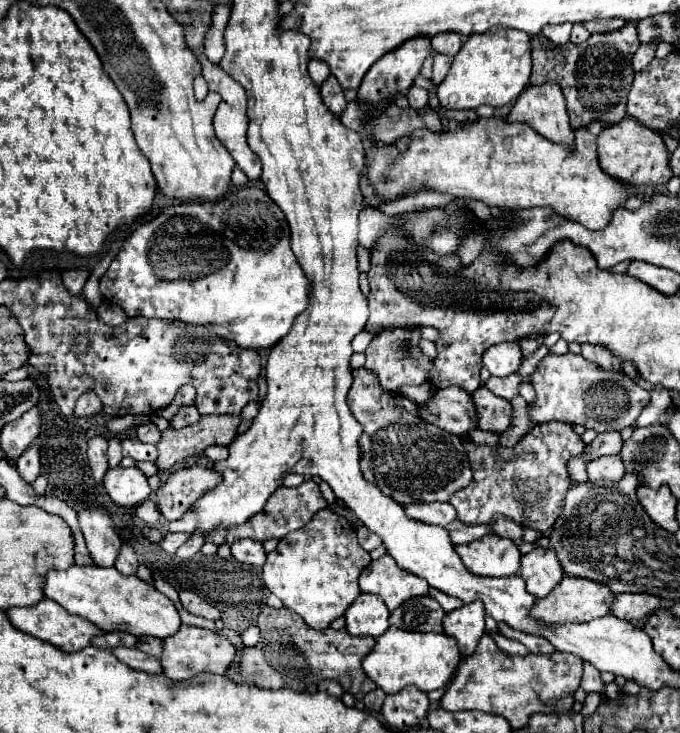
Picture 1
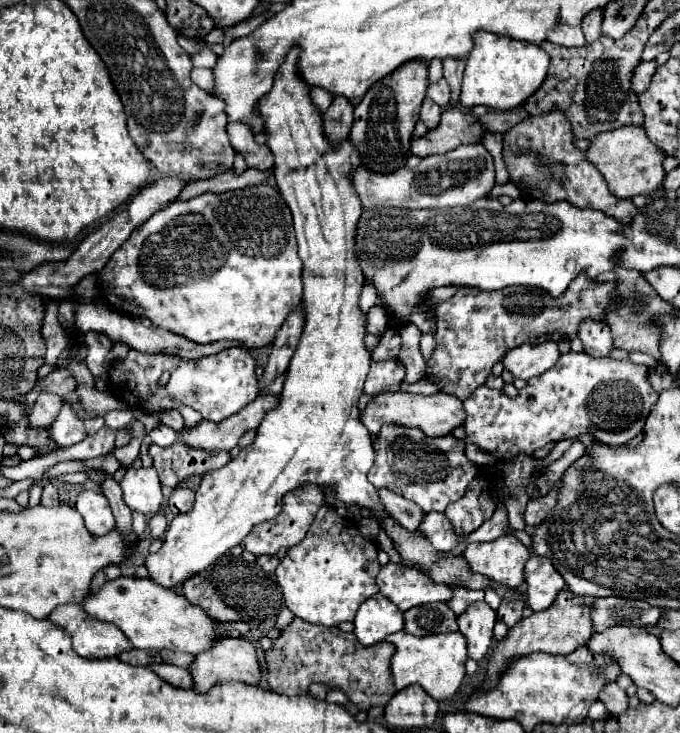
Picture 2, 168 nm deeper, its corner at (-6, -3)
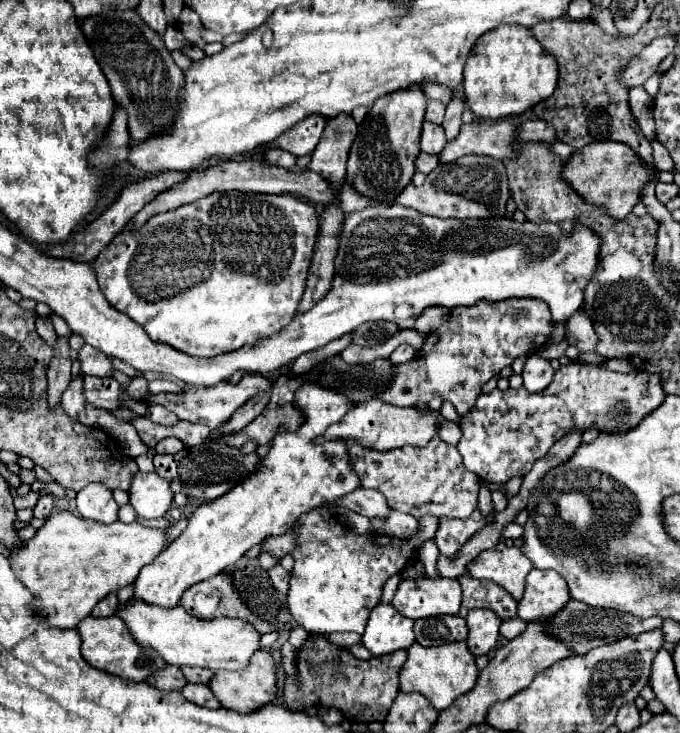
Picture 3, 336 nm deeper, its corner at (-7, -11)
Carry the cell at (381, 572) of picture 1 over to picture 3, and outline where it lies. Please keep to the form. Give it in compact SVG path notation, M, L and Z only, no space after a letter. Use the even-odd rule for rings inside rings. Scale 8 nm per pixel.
M404 579L400 581L392 605L408 619L422 619L432 615L456 615L462 593L458 579Z

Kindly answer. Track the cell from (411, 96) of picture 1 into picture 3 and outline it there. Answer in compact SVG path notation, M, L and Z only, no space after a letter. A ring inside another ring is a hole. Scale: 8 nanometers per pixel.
M426 121L424 127L422 127L422 139L420 139L422 151L424 153L430 153L430 155L440 155L440 151L442 151L444 145L446 145L444 127Z

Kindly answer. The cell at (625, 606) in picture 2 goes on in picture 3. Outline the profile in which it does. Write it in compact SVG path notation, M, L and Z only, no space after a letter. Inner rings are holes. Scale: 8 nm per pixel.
M570 601L562 611L558 611L552 617L552 625L550 625L550 633L562 641L566 641L574 655L584 655L594 647L600 645L608 645L608 643L616 643L618 637L630 637L630 635L640 635L644 631L652 631L656 627L662 627L662 619L660 617L652 617L652 619L632 619L630 613L626 611L616 611L616 609L598 609L598 607L588 607L586 603L580 601Z

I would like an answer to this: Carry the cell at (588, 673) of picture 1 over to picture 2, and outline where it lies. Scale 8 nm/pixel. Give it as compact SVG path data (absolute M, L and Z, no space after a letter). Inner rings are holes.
M609 683L605 687L601 701L605 703L605 707L609 709L611 715L621 715L629 707L629 697L623 689L619 689L617 683Z

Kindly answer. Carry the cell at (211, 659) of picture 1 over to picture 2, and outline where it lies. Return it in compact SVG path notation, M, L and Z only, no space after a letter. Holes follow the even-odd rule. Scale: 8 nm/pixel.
M247 637L221 639L221 643L217 643L211 651L197 655L195 665L189 669L191 669L193 679L195 679L195 691L199 691L199 693L207 693L217 683L239 681L245 685L259 685L259 681L261 681L261 663L257 657L257 649L251 643L251 639L247 639Z

